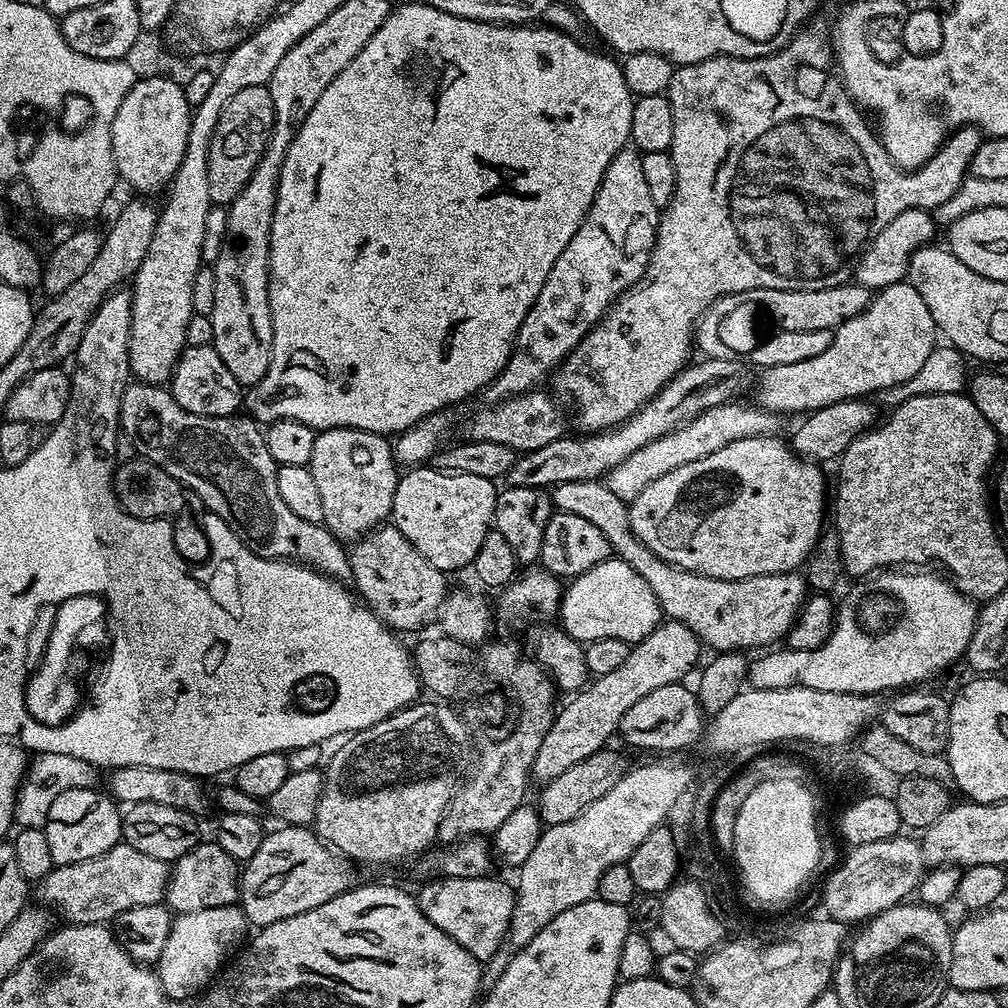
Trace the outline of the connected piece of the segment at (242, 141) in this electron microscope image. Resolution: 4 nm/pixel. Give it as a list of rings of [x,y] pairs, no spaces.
[[[267,85],[244,87],[230,98],[215,126],[214,137],[208,144],[207,177],[213,205],[226,206],[237,197],[250,180],[261,154],[268,145],[274,120],[273,98]]]

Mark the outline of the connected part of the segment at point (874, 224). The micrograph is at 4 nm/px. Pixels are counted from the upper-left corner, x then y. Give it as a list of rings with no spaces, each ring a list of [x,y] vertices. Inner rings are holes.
[[[809,19],[783,48],[779,48],[777,52],[771,52],[768,56],[759,56],[749,60],[737,56],[715,56],[702,62],[681,64],[673,71],[666,95],[670,102],[670,110],[674,114],[674,138],[670,155],[674,162],[676,185],[671,202],[668,203],[667,208],[663,209],[659,217],[658,231],[651,245],[653,248],[650,248],[648,269],[645,270],[642,279],[636,283],[636,287],[629,288],[609,308],[599,324],[589,330],[586,338],[578,342],[575,350],[560,363],[559,368],[550,377],[550,385],[552,384],[553,388],[551,391],[569,409],[576,408],[576,420],[580,423],[581,433],[591,434],[611,430],[626,418],[630,418],[638,409],[643,408],[646,402],[650,402],[650,398],[657,396],[666,386],[666,382],[675,378],[689,363],[688,355],[694,352],[694,337],[700,317],[721,296],[732,296],[736,292],[747,294],[755,288],[773,288],[793,292],[794,290],[822,290],[830,286],[847,284],[853,279],[856,263],[866,250],[866,246],[870,246],[870,242],[878,238],[878,234],[884,229],[886,222],[890,222],[890,218],[898,218],[902,208],[931,210],[942,206],[942,202],[948,201],[957,192],[958,186],[962,186],[962,182],[970,175],[974,154],[978,154],[978,146],[982,146],[986,138],[984,131],[981,128],[975,128],[973,124],[957,127],[953,131],[956,133],[953,136],[951,133],[941,144],[939,152],[931,156],[921,168],[901,171],[896,167],[890,154],[886,154],[877,133],[873,129],[871,132],[867,122],[860,117],[861,109],[849,96],[844,88],[843,80],[834,71],[829,21],[816,19]]]

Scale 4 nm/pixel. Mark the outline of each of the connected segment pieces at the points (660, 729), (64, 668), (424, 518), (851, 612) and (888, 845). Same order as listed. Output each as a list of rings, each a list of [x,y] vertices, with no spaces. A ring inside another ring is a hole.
[[[683,683],[658,686],[658,690],[638,698],[630,710],[620,719],[619,731],[636,748],[649,748],[652,754],[680,754],[683,748],[701,739],[706,728],[706,713],[700,707],[695,691],[684,688]]]
[[[79,596],[78,598],[70,598],[66,602],[62,602],[55,609],[56,617],[52,620],[52,629],[48,632],[48,645],[44,648],[44,657],[40,660],[40,669],[33,674],[32,677],[27,677],[26,683],[23,685],[22,691],[24,693],[24,705],[28,713],[35,718],[38,722],[42,722],[46,726],[53,728],[59,724],[66,724],[73,716],[76,715],[78,709],[81,707],[82,701],[80,701],[80,679],[84,676],[84,671],[88,668],[88,663],[91,662],[95,656],[100,656],[109,651],[110,648],[110,613],[108,611],[108,605],[104,603],[103,599],[98,596]]]
[[[417,466],[397,479],[390,520],[410,538],[410,546],[414,546],[430,566],[439,572],[453,574],[471,565],[478,554],[478,546],[482,546],[482,538],[486,538],[493,527],[497,491],[493,481],[478,478],[478,474]]]
[[[880,570],[857,579],[853,583],[856,585],[845,594],[844,601],[839,601],[836,624],[830,638],[826,638],[818,650],[794,650],[780,646],[765,651],[768,652],[765,656],[749,663],[747,683],[762,690],[806,686],[810,690],[830,690],[869,698],[875,697],[875,692],[891,693],[923,685],[920,684],[923,680],[946,671],[956,659],[959,661],[963,657],[974,634],[978,615],[977,605],[963,596],[951,579],[935,574],[940,575],[932,570]]]
[[[901,834],[882,842],[853,845],[846,858],[843,857],[839,866],[825,877],[822,892],[825,915],[845,926],[851,926],[854,922],[863,923],[911,897],[920,885],[926,865],[920,854],[919,843],[907,835]]]

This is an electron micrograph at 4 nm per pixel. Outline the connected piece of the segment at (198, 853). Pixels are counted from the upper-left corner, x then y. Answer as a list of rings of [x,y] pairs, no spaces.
[[[201,842],[171,865],[166,903],[176,914],[235,904],[240,898],[240,873],[237,860],[230,858],[222,846]]]

